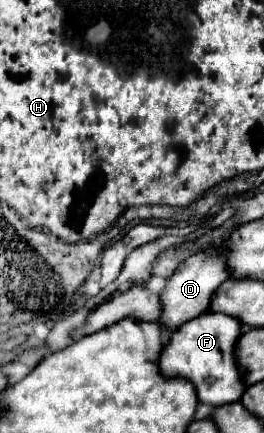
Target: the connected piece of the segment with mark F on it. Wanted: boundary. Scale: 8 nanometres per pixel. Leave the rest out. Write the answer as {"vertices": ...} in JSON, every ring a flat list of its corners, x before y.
{"vertices":[[207,311,195,317,193,321,187,321,167,337,159,357,159,371,167,379,183,377,191,381,199,401,205,405,219,407,225,403,239,401,245,391,245,383,241,379,233,355,239,335,241,335,241,323,237,319,227,317,223,313]]}

